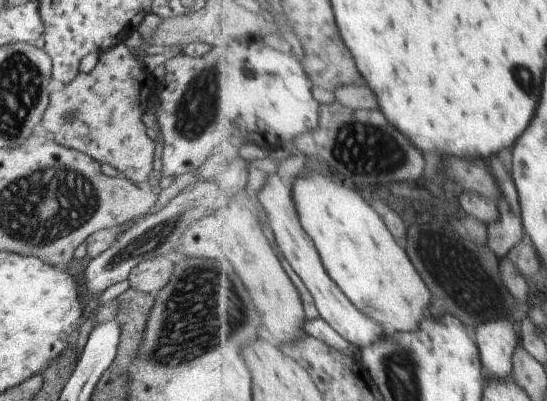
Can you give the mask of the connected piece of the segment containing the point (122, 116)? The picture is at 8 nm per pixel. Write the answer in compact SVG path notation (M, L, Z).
M121 43L106 49L106 52L98 54L98 61L94 69L88 73L78 72L73 81L65 84L65 87L52 91L49 94L48 107L44 115L40 117L40 125L52 134L58 145L74 149L79 153L84 153L87 157L92 157L98 164L103 163L114 168L117 172L124 173L126 178L136 183L144 181L153 167L155 143L146 136L146 127L141 122L141 116L146 111L147 97L153 85L148 85L142 59L138 61L134 53Z

